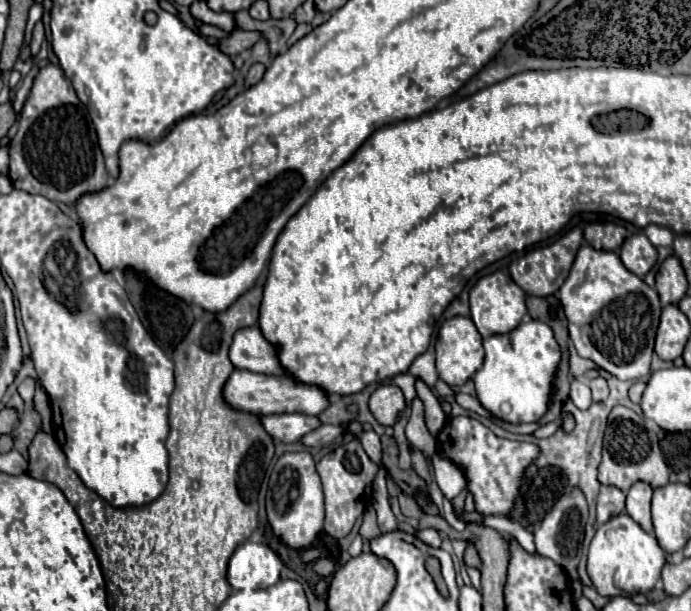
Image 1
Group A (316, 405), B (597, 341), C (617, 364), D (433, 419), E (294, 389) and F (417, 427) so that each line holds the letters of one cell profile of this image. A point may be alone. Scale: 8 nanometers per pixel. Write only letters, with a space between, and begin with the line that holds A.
A E
B C
D
F

